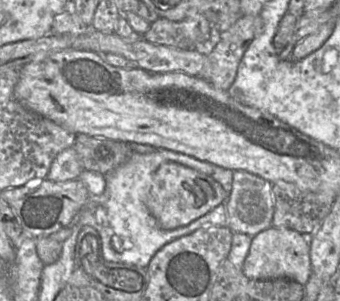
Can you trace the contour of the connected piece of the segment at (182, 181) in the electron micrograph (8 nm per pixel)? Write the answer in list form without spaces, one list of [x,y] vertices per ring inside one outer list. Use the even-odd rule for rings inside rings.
[[[166,162],[152,174],[146,194],[146,205],[162,229],[172,230],[188,225],[223,204],[227,195],[221,184],[210,175],[176,162]]]

